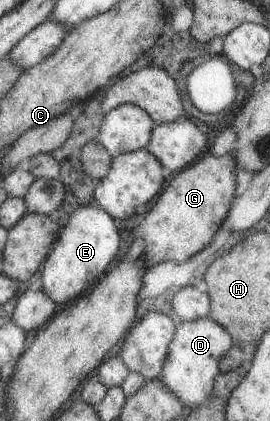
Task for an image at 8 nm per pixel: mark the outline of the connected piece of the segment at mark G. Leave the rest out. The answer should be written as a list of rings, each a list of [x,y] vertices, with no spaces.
[[[230,152],[218,158],[212,153],[204,153],[200,159],[196,159],[192,165],[180,169],[173,179],[166,183],[166,187],[156,197],[154,205],[149,211],[144,213],[144,219],[140,221],[138,227],[132,231],[143,241],[142,259],[144,259],[144,269],[150,269],[158,265],[161,261],[172,261],[172,263],[184,263],[192,255],[198,253],[201,249],[209,245],[212,235],[216,233],[219,226],[229,212],[231,200],[236,196],[238,190],[236,183],[236,165],[234,157]]]

